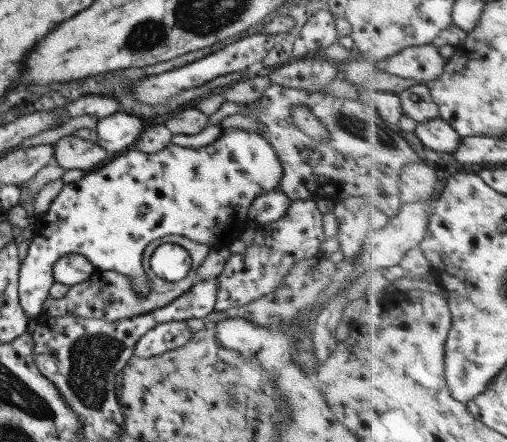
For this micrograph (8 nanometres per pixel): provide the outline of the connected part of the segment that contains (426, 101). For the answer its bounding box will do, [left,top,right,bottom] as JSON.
[399,84,440,125]

